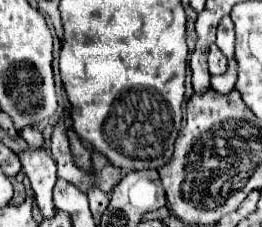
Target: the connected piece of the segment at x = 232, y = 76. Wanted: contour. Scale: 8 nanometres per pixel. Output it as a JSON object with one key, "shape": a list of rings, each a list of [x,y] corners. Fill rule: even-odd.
{"shape":[[[229,59],[227,73],[225,73],[225,75],[215,75],[215,77],[211,77],[211,87],[213,87],[215,91],[219,91],[219,93],[221,93],[221,91],[227,93],[227,91],[233,89],[235,81],[237,81],[237,63],[235,63],[235,59]]]}

